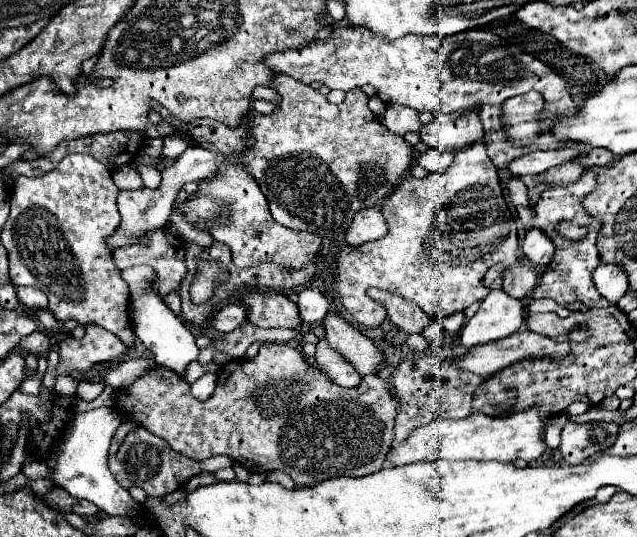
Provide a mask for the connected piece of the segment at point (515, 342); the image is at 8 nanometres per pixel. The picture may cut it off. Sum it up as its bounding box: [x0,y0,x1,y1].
[454,328,568,378]

